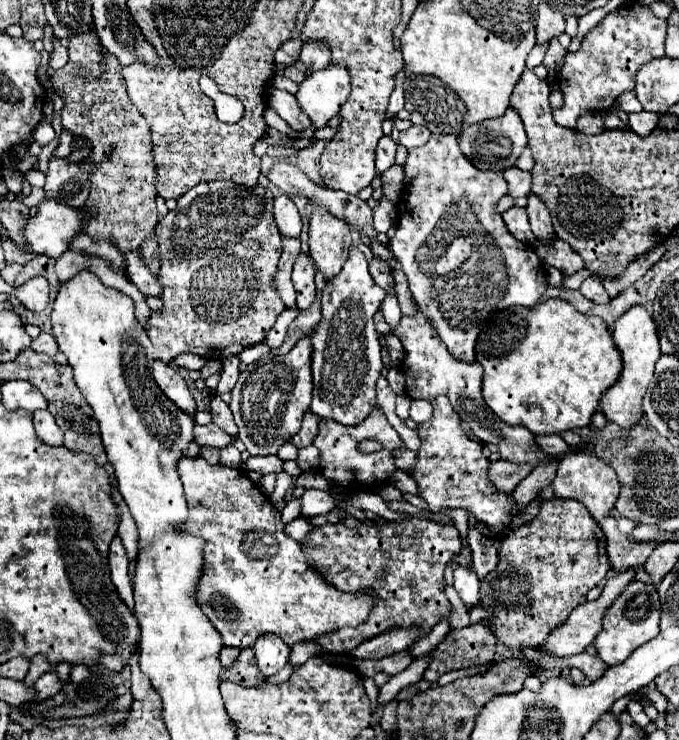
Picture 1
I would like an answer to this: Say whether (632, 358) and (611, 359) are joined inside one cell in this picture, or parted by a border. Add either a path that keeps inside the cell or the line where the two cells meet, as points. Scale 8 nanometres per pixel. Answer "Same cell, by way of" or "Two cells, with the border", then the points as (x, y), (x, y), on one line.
Two cells, with the border (599, 409), (602, 395), (614, 384), (614, 381), (617, 381), (622, 368), (621, 353), (615, 346), (611, 328)

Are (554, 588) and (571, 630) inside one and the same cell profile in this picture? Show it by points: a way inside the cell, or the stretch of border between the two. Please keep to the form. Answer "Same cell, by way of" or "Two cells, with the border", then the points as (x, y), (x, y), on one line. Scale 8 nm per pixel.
Two cells, with the border (546, 640), (555, 628), (560, 627), (561, 624), (564, 624), (569, 619), (571, 612), (579, 604), (584, 604), (588, 601)

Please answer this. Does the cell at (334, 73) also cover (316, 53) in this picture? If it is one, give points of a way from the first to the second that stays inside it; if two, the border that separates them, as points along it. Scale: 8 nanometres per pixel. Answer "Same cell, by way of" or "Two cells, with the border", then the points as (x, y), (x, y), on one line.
Two cells, with the border (307, 74), (312, 74), (313, 72), (317, 72), (317, 70), (323, 70), (323, 68), (326, 68), (329, 65), (329, 62), (332, 61)

